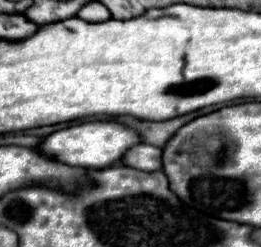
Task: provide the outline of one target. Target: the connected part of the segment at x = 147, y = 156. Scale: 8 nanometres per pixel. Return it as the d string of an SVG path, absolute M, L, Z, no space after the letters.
M140 143L134 145L122 159L128 167L140 169L140 171L160 171L162 169L162 149L148 145L148 143Z

